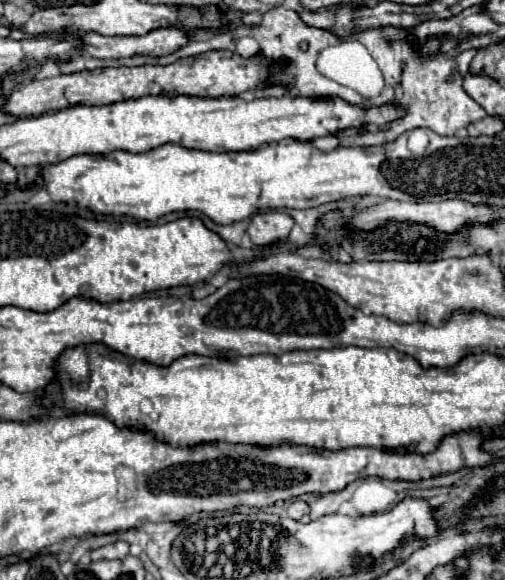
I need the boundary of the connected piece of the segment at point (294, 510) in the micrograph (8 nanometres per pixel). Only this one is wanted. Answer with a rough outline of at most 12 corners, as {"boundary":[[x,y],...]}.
{"boundary":[[295,500],[287,508],[287,516],[299,520],[309,514],[309,506],[303,500]]}

